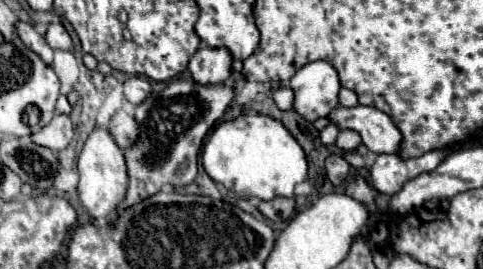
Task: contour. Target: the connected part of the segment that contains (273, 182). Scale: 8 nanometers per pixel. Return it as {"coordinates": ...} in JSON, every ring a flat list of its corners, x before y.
{"coordinates":[[241,115,217,125,203,147,201,161,215,183,221,183,243,199,257,197,269,201,275,197,293,197,295,185,307,179,307,159,301,145,281,121,267,115]]}

